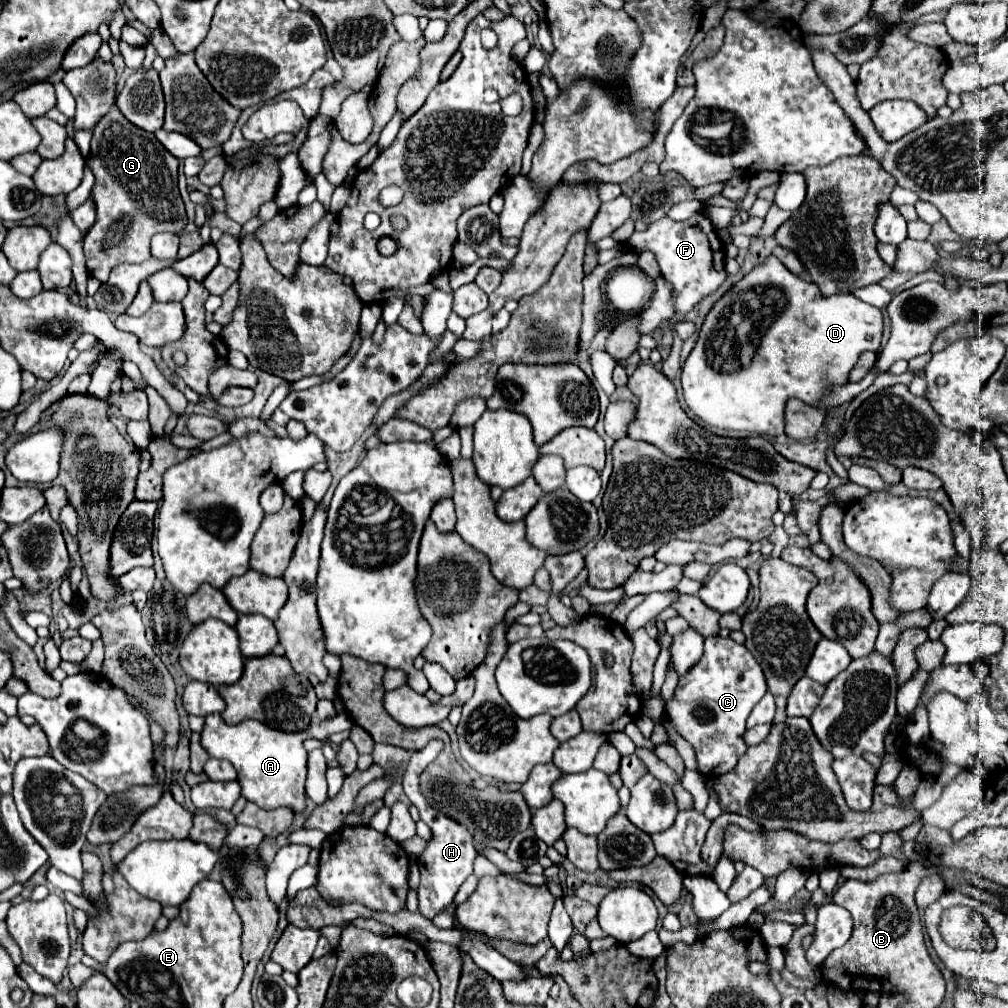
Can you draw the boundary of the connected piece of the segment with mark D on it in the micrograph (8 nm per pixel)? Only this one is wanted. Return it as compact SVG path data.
M771 255L761 267L755 267L749 275L745 275L725 297L721 297L715 307L711 309L711 313L707 315L703 327L701 327L701 333L699 333L699 339L697 339L697 345L693 347L691 355L687 357L685 365L683 365L683 371L681 371L681 385L683 385L683 397L685 397L685 403L687 407L699 417L703 419L705 423L713 425L713 427L719 427L719 429L725 429L725 431L749 431L749 433L757 433L757 435L771 435L771 437L777 437L777 435L783 435L783 429L785 429L785 423L783 423L783 409L785 409L785 401L789 397L795 397L815 409L819 409L821 405L821 399L825 397L825 391L827 387L833 387L833 385L845 385L849 383L849 371L855 367L855 363L859 361L859 355L863 351L877 351L879 345L881 345L881 337L883 337L883 313L879 307L873 307L869 303L863 303L861 299L857 299L855 295L847 293L839 293L839 295L831 295L831 297L823 297L819 293L819 287L811 281L805 281L797 275L793 275L787 267L783 267L783 263Z

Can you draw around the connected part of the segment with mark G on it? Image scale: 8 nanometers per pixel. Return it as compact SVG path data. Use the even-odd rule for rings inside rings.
M117 107L99 119L91 139L97 219L83 239L89 275L103 283L115 265L147 261L151 257L149 243L155 233L181 233L187 227L187 213L177 189L177 167L179 159L173 157L153 133L129 123Z

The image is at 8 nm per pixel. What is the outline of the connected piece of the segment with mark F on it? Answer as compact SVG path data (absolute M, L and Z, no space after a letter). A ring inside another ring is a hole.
M663 217L651 223L647 231L641 231L641 233L635 231L631 239L625 243L633 247L633 251L649 249L655 253L661 275L665 277L665 281L677 287L677 293L673 293L673 309L677 315L689 313L701 299L715 293L727 279L725 251L709 217L707 217L707 223L703 225L693 219L677 223L677 221L671 221L669 217Z

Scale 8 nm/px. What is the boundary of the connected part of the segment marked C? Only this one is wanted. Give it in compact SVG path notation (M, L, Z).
M719 635L705 639L701 661L689 671L689 675L685 675L685 679L679 679L675 695L667 703L667 715L681 737L695 747L703 775L719 777L737 765L739 757L747 751L743 741L745 721L765 691L763 671L757 667L757 661L745 645Z

